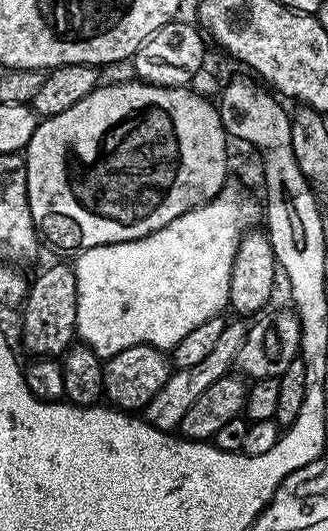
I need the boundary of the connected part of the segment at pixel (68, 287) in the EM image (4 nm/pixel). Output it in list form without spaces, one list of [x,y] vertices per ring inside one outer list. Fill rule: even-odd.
[[[52,263],[29,282],[20,315],[20,339],[32,357],[60,357],[77,338],[78,293],[76,273],[64,263]]]

